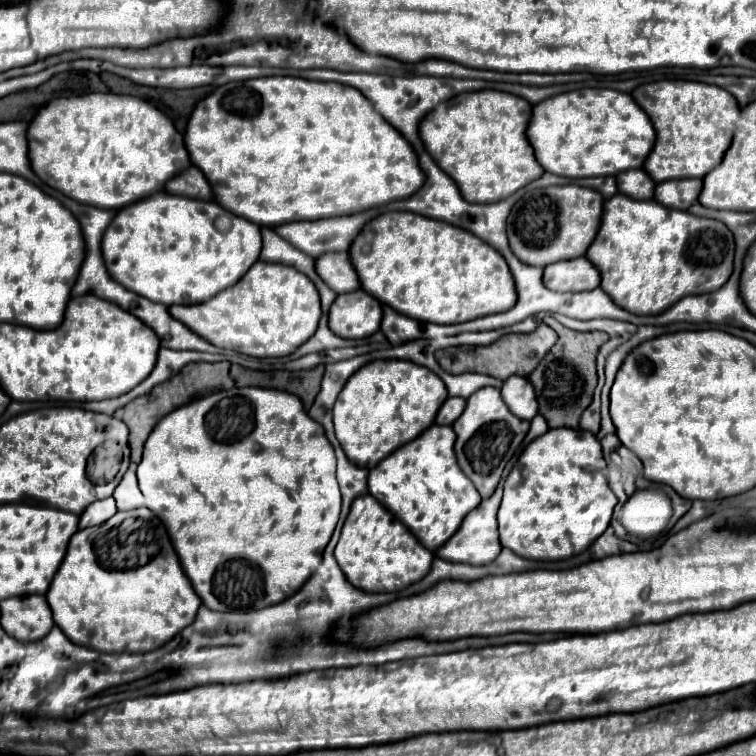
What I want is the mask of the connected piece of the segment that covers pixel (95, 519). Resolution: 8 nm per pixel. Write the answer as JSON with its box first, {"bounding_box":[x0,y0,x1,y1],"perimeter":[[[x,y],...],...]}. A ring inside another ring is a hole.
{"bounding_box":[80,498,118,528],"perimeter":[[[104,498],[104,500],[98,500],[94,504],[90,504],[82,516],[80,516],[80,528],[88,528],[88,526],[98,526],[102,522],[106,522],[108,518],[112,518],[114,514],[118,512],[116,508],[116,502],[114,498]]]}

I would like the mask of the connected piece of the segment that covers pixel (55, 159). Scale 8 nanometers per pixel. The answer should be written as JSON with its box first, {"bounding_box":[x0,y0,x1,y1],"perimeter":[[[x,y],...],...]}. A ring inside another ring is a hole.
{"bounding_box":[26,96,190,210],"perimeter":[[[134,96],[54,98],[36,112],[26,140],[32,170],[44,184],[80,204],[108,210],[120,210],[164,190],[170,178],[190,166],[184,140],[172,120]]]}

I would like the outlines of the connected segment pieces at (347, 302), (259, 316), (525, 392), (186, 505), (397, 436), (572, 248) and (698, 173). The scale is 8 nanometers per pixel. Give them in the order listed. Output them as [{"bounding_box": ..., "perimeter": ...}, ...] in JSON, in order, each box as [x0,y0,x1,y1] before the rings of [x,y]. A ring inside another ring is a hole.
[{"bounding_box":[328,290,382,338],"perimeter":[[[364,290],[338,294],[328,312],[328,326],[340,338],[366,338],[380,330],[382,306]]]},{"bounding_box":[168,260,322,358],"perimeter":[[[260,260],[234,286],[230,286],[230,290],[222,290],[222,294],[216,294],[214,298],[202,304],[168,306],[168,310],[174,320],[182,322],[184,326],[190,326],[190,330],[194,330],[194,334],[198,334],[200,338],[206,338],[206,342],[220,348],[232,348],[254,358],[292,354],[300,344],[304,344],[314,334],[318,320],[322,316],[318,290],[310,282],[310,278],[306,278],[302,272],[294,270],[292,266],[268,264]]]},{"bounding_box":[500,376,538,420],"perimeter":[[[510,376],[502,388],[500,394],[506,402],[506,406],[510,408],[512,414],[516,414],[518,418],[526,418],[532,420],[538,414],[538,402],[536,402],[536,394],[534,388],[530,386],[528,378],[522,376]]]},{"bounding_box":[136,388,340,612],"perimeter":[[[230,388],[222,392],[214,392],[202,400],[190,402],[186,406],[180,406],[166,414],[158,426],[150,432],[150,438],[146,440],[142,460],[138,464],[136,476],[138,486],[146,498],[146,508],[154,510],[158,518],[162,518],[170,540],[174,544],[174,550],[180,558],[180,564],[190,578],[196,594],[202,598],[202,602],[216,612],[252,612],[260,610],[272,604],[278,604],[290,594],[296,594],[296,590],[310,578],[310,574],[318,568],[322,562],[322,550],[326,548],[336,522],[340,514],[340,488],[336,482],[336,456],[334,448],[330,446],[328,438],[324,436],[322,426],[314,422],[306,412],[298,396],[272,390],[272,392],[260,392],[266,388]]]},{"bounding_box":[334,360,448,464],"perimeter":[[[372,360],[350,376],[338,402],[334,404],[334,428],[342,450],[354,464],[378,464],[398,446],[416,438],[422,430],[434,424],[436,412],[448,398],[444,382],[428,368],[406,360]]]},{"bounding_box":[506,184,604,268],"perimeter":[[[576,184],[530,190],[514,204],[510,216],[506,218],[510,250],[520,262],[540,268],[558,260],[584,256],[600,228],[602,204],[604,198],[600,192]]]},{"bounding_box":[632,80,740,184],"perimeter":[[[660,80],[634,88],[632,98],[648,114],[656,130],[654,148],[644,162],[646,174],[656,184],[671,179],[704,178],[722,162],[732,142],[734,116],[740,112],[730,92],[702,82]]]}]

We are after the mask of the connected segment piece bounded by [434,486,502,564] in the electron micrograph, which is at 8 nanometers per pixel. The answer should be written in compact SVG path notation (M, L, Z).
M498 486L490 498L482 500L480 506L474 508L462 520L462 526L456 530L456 534L448 542L444 542L434 554L438 558L450 560L450 562L466 562L466 564L488 564L488 562L492 562L502 550L500 540L498 540L498 526L496 526L496 512L500 506L500 498L502 498L502 486Z

